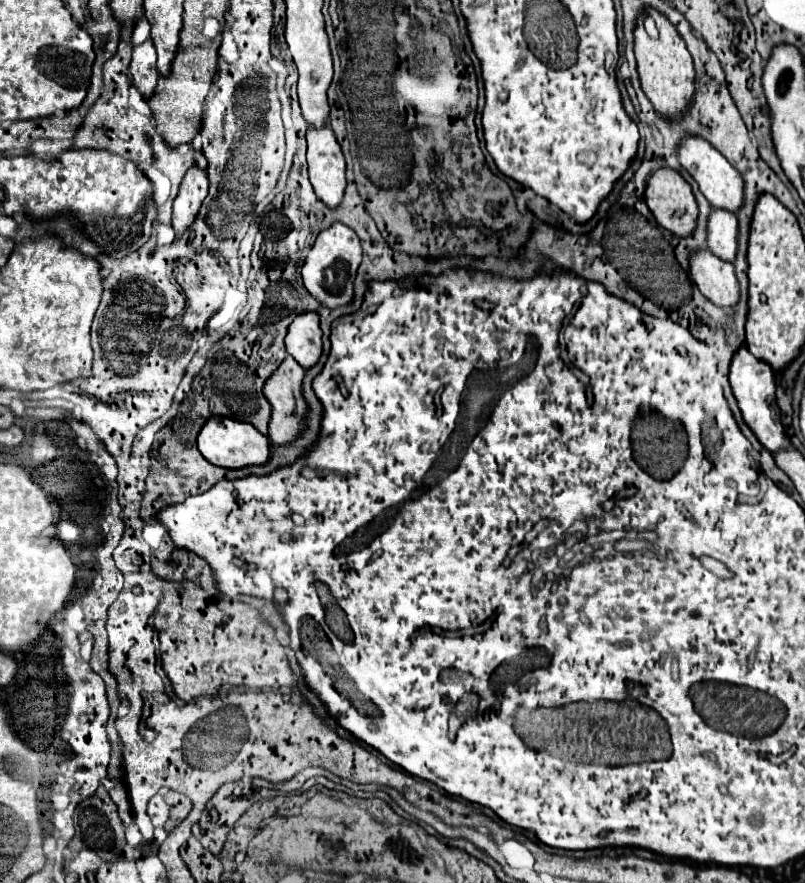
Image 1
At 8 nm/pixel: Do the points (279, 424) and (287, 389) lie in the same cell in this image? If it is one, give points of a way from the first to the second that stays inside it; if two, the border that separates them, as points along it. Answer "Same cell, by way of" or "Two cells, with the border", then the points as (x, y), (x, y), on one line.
Same cell, by way of (286, 407)

